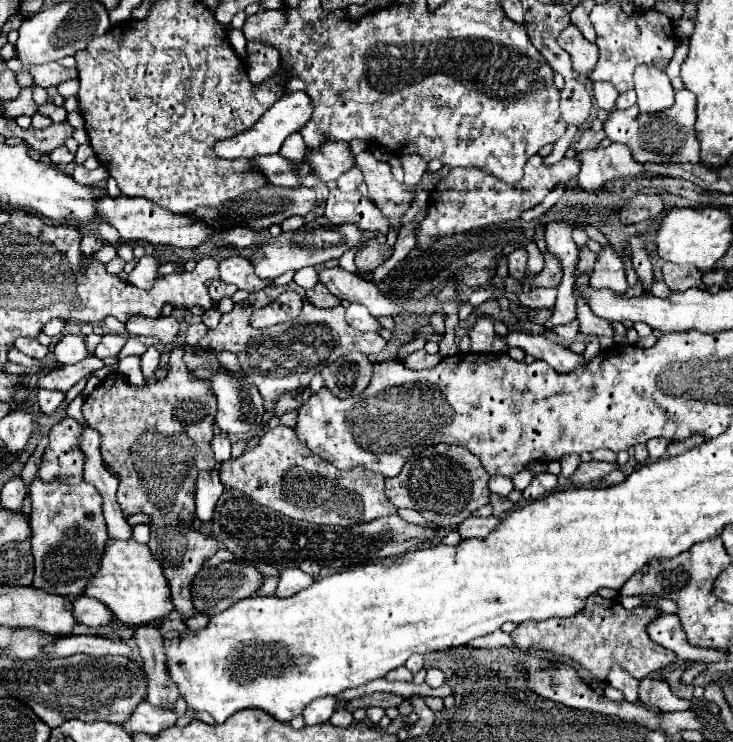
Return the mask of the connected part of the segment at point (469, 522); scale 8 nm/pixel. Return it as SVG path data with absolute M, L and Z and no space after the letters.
M490 515L490 517L468 517L464 523L460 523L458 533L464 539L484 537L484 535L490 535L498 525L500 525L500 519L494 515Z

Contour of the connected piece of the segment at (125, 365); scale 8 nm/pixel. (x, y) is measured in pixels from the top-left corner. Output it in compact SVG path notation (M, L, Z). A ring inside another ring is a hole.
M130 355L130 357L122 357L120 365L118 365L118 373L124 375L130 383L134 385L144 385L144 375L140 371L140 355Z

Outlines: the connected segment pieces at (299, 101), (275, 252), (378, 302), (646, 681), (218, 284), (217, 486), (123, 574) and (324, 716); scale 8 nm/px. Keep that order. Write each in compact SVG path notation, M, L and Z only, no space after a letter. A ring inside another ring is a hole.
M302 91L284 93L284 95L258 119L258 123L256 123L252 129L240 133L240 135L236 135L236 137L230 137L230 139L224 139L224 141L216 143L216 147L214 147L214 149L216 149L216 155L220 155L220 157L224 157L224 159L238 159L238 157L252 159L252 157L258 157L258 155L278 153L280 147L282 147L282 143L286 141L286 137L292 135L292 133L296 133L296 131L300 131L300 129L308 123L310 115L312 115L312 103L310 103L310 101L312 101L312 99L310 99L306 93L302 93Z
M318 217L308 221L300 231L282 233L280 237L270 239L264 245L252 249L250 261L254 263L254 271L256 275L260 275L260 279L276 279L286 271L298 271L308 265L320 265L330 259L340 259L346 251L362 245L362 233L364 231L360 231L360 227L352 223L334 225L326 217Z
M342 267L324 269L318 273L320 283L328 287L330 293L336 297L348 301L348 303L360 303L364 305L372 317L396 317L400 315L398 303L384 295L374 283L364 281L362 277L344 271Z
M660 675L644 677L640 681L640 701L648 705L656 705L660 711L684 711L690 709L690 703L686 699L676 697L668 683L662 681Z
M216 279L216 281L212 281L212 283L210 283L208 291L210 291L212 301L214 301L214 303L218 303L222 297L232 297L232 295L236 293L236 287L232 287L232 285L228 285L228 283L224 283L224 281Z
M204 471L198 477L196 483L196 517L202 523L210 523L214 515L214 507L218 503L218 497L222 495L224 485L220 483L220 477L216 471Z
M108 541L98 573L88 581L86 595L96 597L110 607L114 617L128 627L140 627L150 623L162 623L174 611L170 599L170 587L162 573L160 563L150 553L148 545L136 541Z
M324 697L324 699L314 699L306 709L304 709L304 719L306 725L320 725L320 723L328 723L328 719L332 717L334 709L336 709L338 699L336 697Z

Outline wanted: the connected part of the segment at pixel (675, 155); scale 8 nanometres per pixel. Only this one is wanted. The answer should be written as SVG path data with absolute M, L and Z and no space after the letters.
M688 89L676 91L676 103L672 109L660 111L660 113L640 113L638 107L630 107L624 111L612 111L608 121L604 123L606 137L610 141L626 143L632 149L632 155L636 161L646 163L668 163L668 161L678 161L678 163L700 163L700 147L696 141L694 133L694 121L696 121L696 95Z

